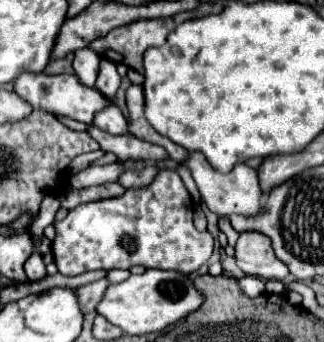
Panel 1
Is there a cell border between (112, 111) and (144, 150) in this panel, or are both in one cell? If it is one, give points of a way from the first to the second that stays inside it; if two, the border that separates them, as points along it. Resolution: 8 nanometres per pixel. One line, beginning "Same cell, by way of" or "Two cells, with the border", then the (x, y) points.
Two cells, with the border (92, 124), (96, 125), (98, 128), (101, 128), (104, 132), (109, 132), (113, 135), (122, 135), (129, 133)

